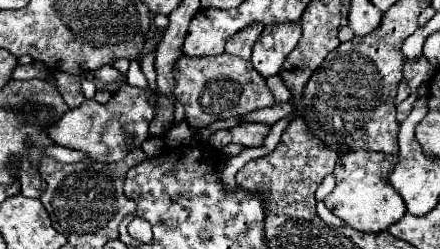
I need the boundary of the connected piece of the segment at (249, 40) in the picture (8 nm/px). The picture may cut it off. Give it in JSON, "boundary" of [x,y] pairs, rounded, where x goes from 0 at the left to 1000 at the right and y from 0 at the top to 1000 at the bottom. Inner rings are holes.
{"boundary":[[[575,92],[575,108],[557,108],[557,124],[543,124],[539,141],[530,141],[530,157],[516,165],[511,205],[525,213],[525,221],[539,221],[539,229],[566,237],[566,229],[570,229],[575,173],[580,173],[584,149],[593,141],[593,124],[598,124],[593,92]]]}

